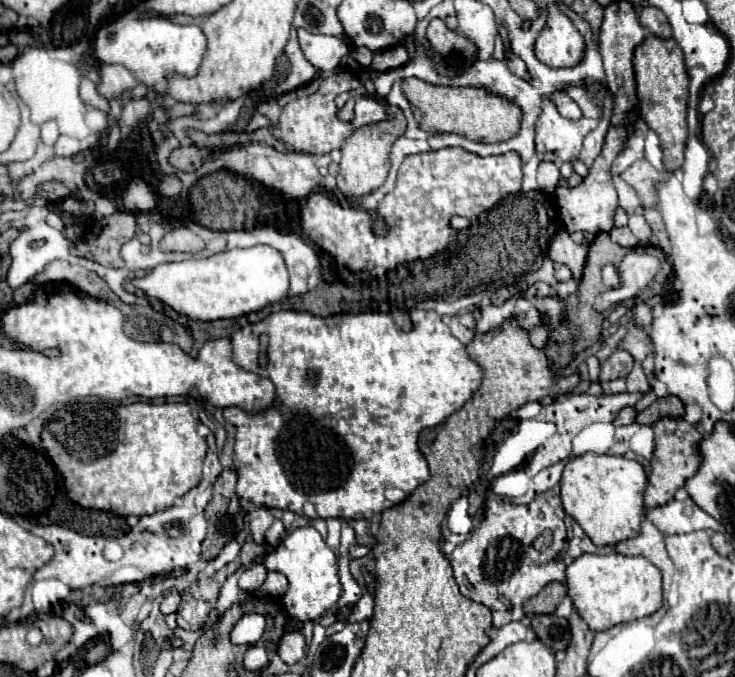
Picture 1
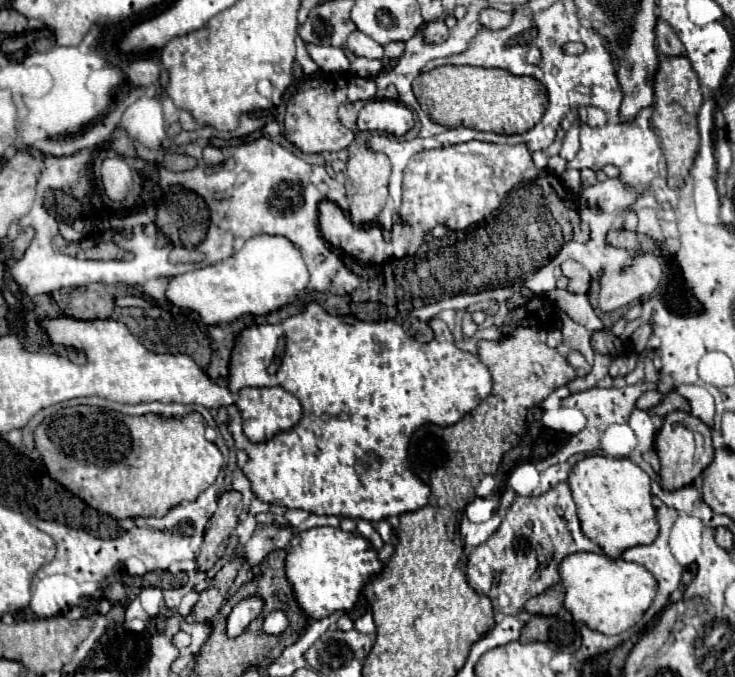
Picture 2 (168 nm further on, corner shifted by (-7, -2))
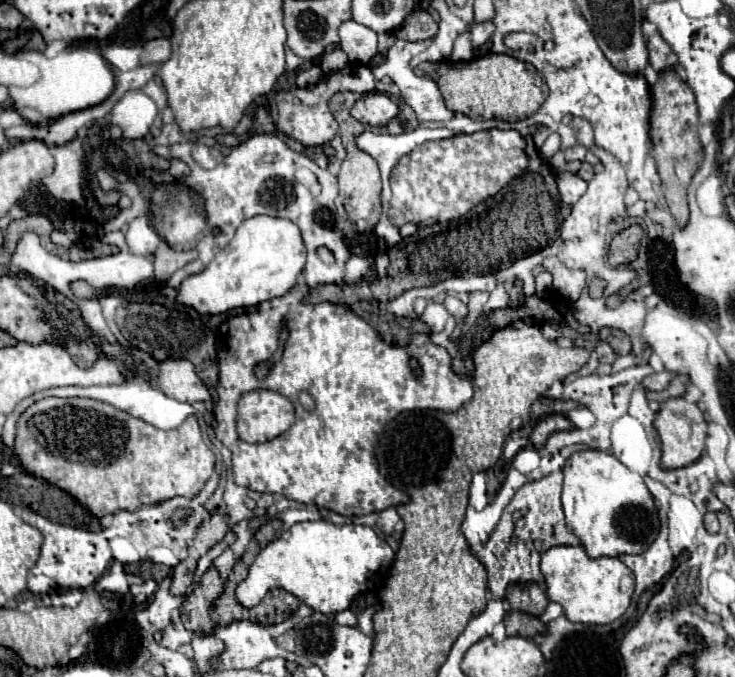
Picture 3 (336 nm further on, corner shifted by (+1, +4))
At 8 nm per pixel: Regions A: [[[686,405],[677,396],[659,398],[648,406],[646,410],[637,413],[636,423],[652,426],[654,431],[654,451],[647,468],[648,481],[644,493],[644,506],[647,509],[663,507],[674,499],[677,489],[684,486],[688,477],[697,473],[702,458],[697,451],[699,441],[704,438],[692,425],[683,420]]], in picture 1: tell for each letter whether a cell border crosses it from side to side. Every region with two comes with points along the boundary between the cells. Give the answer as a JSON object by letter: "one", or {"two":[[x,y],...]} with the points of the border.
{"A":{"two":[[682,417],[661,417],[651,425]]}}

